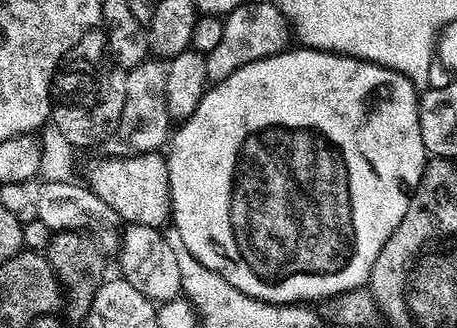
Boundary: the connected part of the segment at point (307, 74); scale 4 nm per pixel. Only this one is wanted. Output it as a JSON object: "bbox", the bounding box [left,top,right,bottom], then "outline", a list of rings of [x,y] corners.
{"bbox":[167,46,427,305],"outline":[[[293,46],[284,52],[268,56],[262,60],[251,62],[247,66],[243,66],[239,70],[235,70],[235,74],[231,74],[226,80],[216,81],[206,91],[203,99],[199,102],[199,106],[195,110],[195,114],[191,114],[180,125],[181,128],[172,133],[171,139],[167,145],[167,163],[169,165],[169,202],[171,205],[171,224],[172,227],[179,230],[183,237],[184,245],[187,249],[203,264],[209,267],[215,274],[221,275],[235,288],[245,295],[249,295],[253,299],[263,300],[269,304],[277,305],[300,305],[302,302],[320,302],[326,296],[334,296],[340,292],[346,292],[352,288],[362,287],[368,281],[369,269],[375,266],[375,258],[377,252],[383,250],[383,246],[387,242],[387,238],[391,238],[393,228],[399,226],[401,215],[407,214],[407,206],[409,205],[409,197],[411,190],[417,188],[421,184],[421,178],[425,175],[425,166],[427,163],[427,153],[423,146],[423,138],[419,130],[419,92],[414,88],[412,82],[403,74],[399,74],[390,68],[384,68],[378,64],[369,64],[365,60],[356,60],[354,56],[339,56],[335,52],[318,52],[315,48],[307,48],[304,46]]]}

